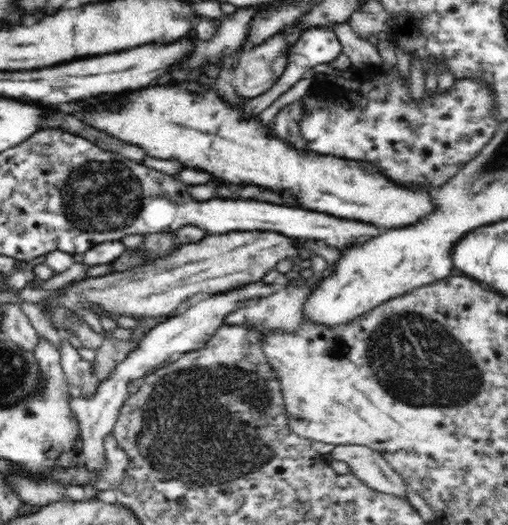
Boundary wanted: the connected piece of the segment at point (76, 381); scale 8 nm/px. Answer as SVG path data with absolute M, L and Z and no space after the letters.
M67 339L61 340L58 348L61 358L61 367L66 380L72 386L72 392L77 396L89 398L96 393L98 381L92 373L93 364L84 360L79 351Z

